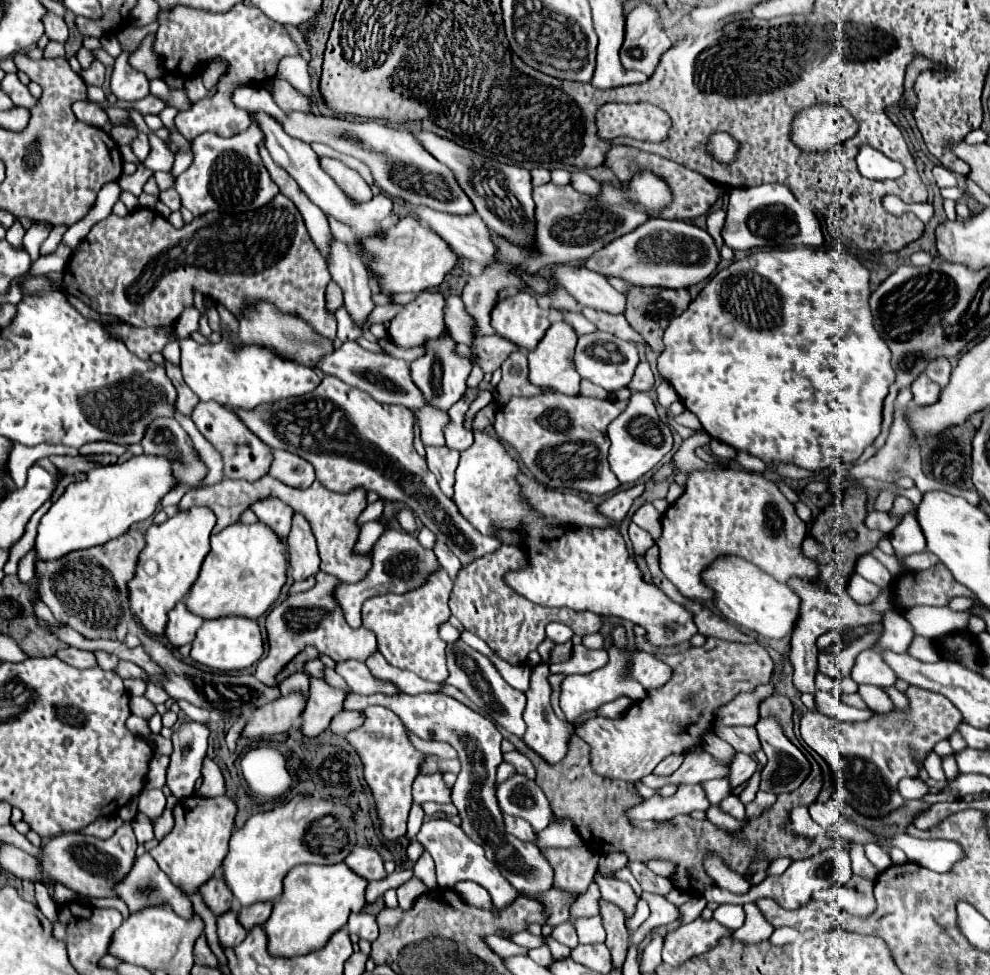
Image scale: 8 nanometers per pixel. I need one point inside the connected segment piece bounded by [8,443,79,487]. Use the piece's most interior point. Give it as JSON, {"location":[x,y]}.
{"location":[21,458]}

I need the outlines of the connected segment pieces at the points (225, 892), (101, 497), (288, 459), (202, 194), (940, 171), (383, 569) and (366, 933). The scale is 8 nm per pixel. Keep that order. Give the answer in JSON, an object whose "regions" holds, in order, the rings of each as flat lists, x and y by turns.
{"regions":[[[217,871,207,883,203,883,201,895,203,895,205,903,211,907,211,911,215,915,223,915,229,909,233,909,233,905,235,905,235,897,229,891,229,887,227,887,225,877,223,877,221,871]],[[137,455,137,457,129,457,123,463,97,467,97,469,89,471,83,481,71,483,65,489,65,493,57,499,57,503,53,503,53,507,41,519,37,541,35,541,37,559,41,559,41,561,59,559,71,551,103,545,103,543,107,543,119,535,125,535,125,531,129,531,129,527,155,515,159,501,175,487,175,481,177,479,173,477,171,459,161,457,161,455]],[[273,451,273,463,269,465,267,473,295,489,311,487,311,483,315,481,313,465,305,463,305,459,289,451]],[[253,121,249,129,235,137,219,137,217,133,203,133,193,141,193,165,177,177,177,193,181,195,181,203,195,217,205,215,207,211,247,211,259,209,269,203,279,187,271,181,269,171,263,161,259,161,257,145,263,143,261,127]],[[942,165,935,166,932,173,936,184,940,189,957,185,955,173,946,169]],[[389,527,383,533,383,537,379,537,377,547,373,547,373,567,369,569,369,575,361,579,361,583,353,583,353,585,341,583,335,589,335,599,341,605,349,627,361,627,361,607,365,599,383,595,383,593,403,595,405,591,413,591,421,583,425,583,425,579,429,579,429,575,433,575,433,571,437,569,439,569,439,563,435,559,435,553,431,549,421,547,419,539,413,533]],[[361,911,361,913,353,913,349,917,349,933,355,933,359,935,361,939,367,939,367,941,375,941,377,935,379,935,379,929,377,929,377,923,375,923,375,917]]]}

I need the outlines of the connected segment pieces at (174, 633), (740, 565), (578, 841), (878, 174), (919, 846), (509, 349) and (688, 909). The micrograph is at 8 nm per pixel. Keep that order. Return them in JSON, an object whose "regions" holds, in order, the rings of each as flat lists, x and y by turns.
{"regions":[[[179,601,169,611,169,623,167,623,165,635,173,647,181,647,195,639,195,633,201,627,201,623,203,623,203,619,199,615,193,615,185,607,185,601]],[[721,557,703,575,705,583,715,591,715,607,721,615,737,625,757,631,767,639,789,639,799,619,799,597,785,585,765,575,755,565,739,557]],[[551,819,551,823,537,833,535,845,539,849,551,849,551,847,581,847,585,841,581,835,577,835,577,827,569,823,569,819]],[[863,145,857,155,857,167,859,173,867,179,895,179,901,177,903,165,899,161,887,159,881,151]],[[895,835,891,839,883,839,883,843,903,849,911,863,927,867,935,873,947,873,953,863,963,857,961,845,943,839,917,839,911,835]],[[485,335,475,341,475,353,479,355,477,365,485,373,493,373,495,369,499,369,501,363,515,351,519,351,519,347,513,347,513,343,501,339,499,335]],[[704,897,692,898,679,907,679,911,681,913,679,921,681,921,682,924,692,922,701,915,706,906,707,901]]]}

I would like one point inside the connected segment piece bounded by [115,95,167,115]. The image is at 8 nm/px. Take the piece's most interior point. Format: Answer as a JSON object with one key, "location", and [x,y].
{"location":[151,104]}

